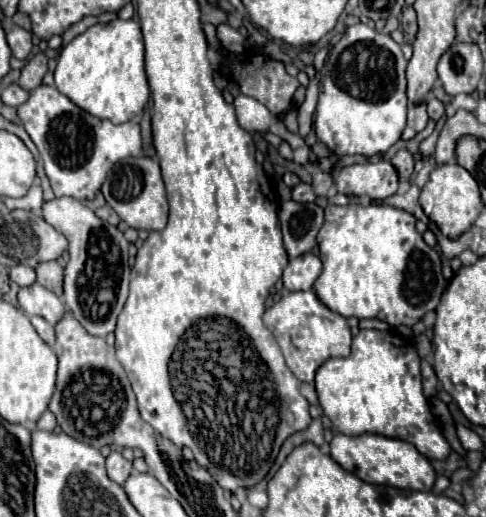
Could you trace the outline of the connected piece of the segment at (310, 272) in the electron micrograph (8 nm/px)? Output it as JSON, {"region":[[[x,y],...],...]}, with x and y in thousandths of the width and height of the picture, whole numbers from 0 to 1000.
{"region":[[[646,489],[617,493],[609,501],[597,501],[597,509],[584,520],[584,555],[593,563],[634,563],[642,559],[646,544],[663,528],[663,505]]]}

